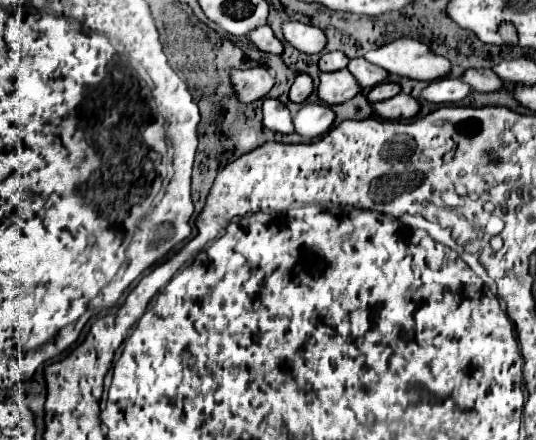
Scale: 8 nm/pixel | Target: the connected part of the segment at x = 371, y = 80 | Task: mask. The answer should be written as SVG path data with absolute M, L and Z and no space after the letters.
M362 57L350 59L348 71L358 79L358 83L364 89L372 89L374 85L378 85L378 83L382 83L382 81L386 81L390 77L390 73L386 69L374 65L374 63L370 63L370 61L362 59Z

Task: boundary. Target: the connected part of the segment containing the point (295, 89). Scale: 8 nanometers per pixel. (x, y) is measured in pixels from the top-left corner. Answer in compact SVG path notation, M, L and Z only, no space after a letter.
M300 73L300 75L296 77L292 89L290 89L290 101L294 101L294 103L304 103L304 101L310 97L312 89L314 89L312 77L306 75L306 73Z

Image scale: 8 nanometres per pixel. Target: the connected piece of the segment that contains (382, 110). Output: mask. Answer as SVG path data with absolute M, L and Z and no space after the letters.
M398 93L396 97L386 99L378 105L372 105L372 107L384 119L410 119L420 113L420 101L406 95L406 93Z

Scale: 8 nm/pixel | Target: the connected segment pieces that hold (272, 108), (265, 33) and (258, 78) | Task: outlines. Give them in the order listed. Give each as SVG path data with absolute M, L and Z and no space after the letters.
M264 99L264 125L270 131L294 133L294 123L288 107L278 99Z
M268 25L254 29L254 33L250 33L250 39L252 39L252 43L254 43L260 51L276 53L276 55L282 55L282 51L284 51L282 41L276 39L274 31L272 31Z
M266 67L230 69L230 81L238 101L242 103L252 103L266 97L274 85L274 77L268 73Z

